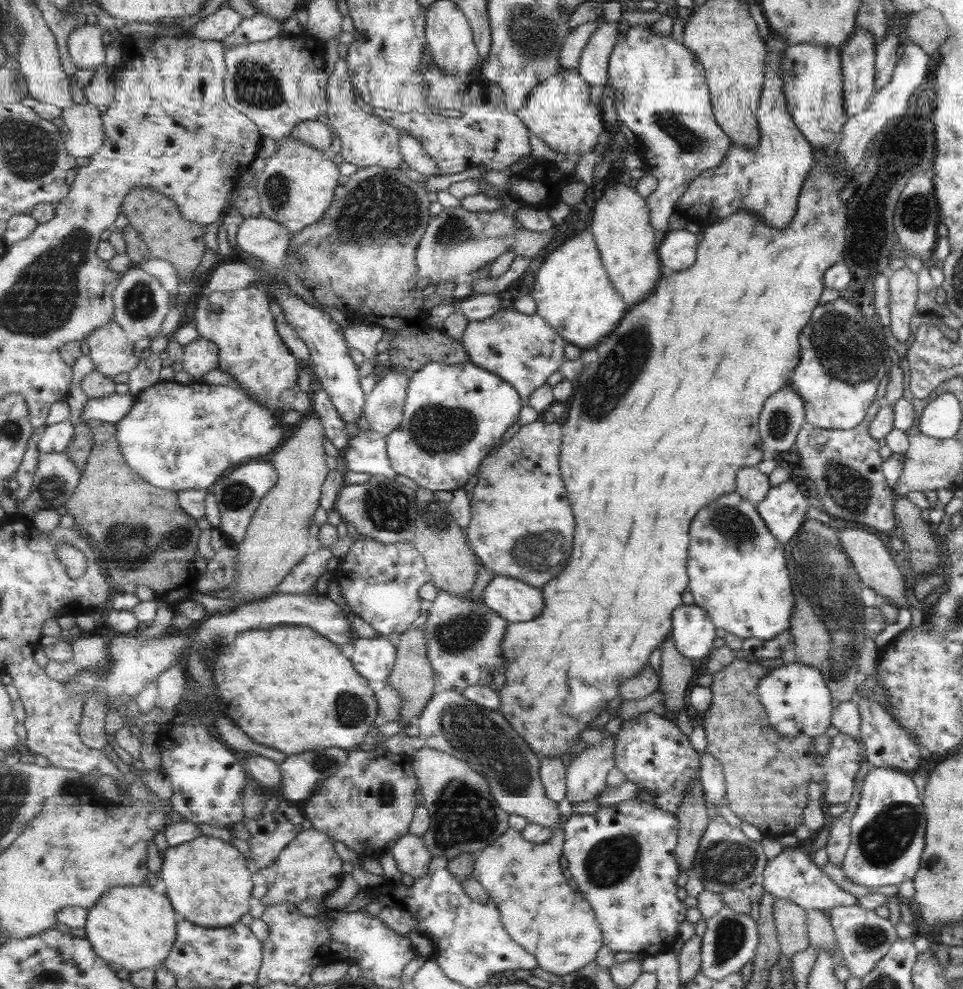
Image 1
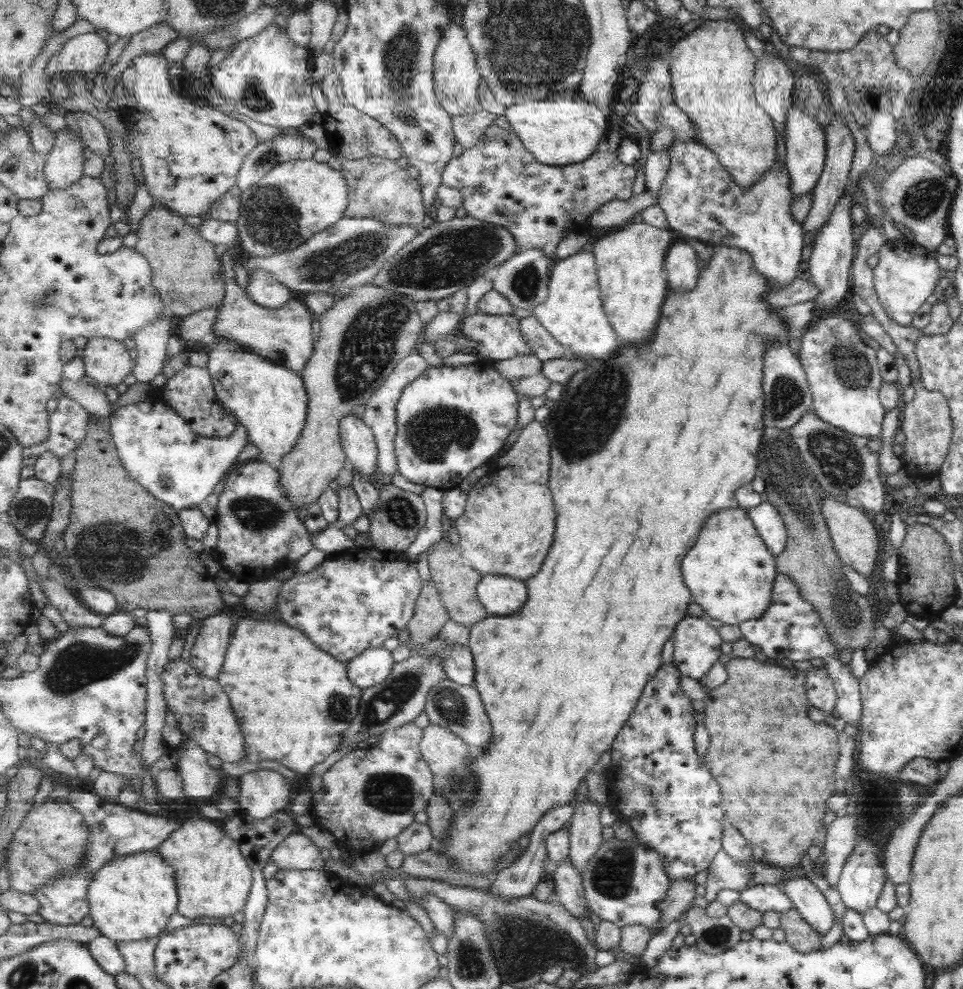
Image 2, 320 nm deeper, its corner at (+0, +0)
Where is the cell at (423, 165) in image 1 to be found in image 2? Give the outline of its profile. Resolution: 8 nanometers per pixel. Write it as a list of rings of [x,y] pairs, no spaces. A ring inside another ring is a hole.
[[[495,124],[486,130],[486,135],[478,145],[464,149],[460,157],[453,157],[444,168],[443,182],[458,188],[464,196],[463,206],[468,216],[485,222],[507,227],[514,234],[518,251],[541,248],[553,258],[557,246],[569,231],[583,229],[593,213],[611,200],[625,200],[633,196],[633,184],[637,178],[636,164],[623,164],[616,152],[596,152],[588,160],[567,166],[551,166],[539,162],[519,136],[511,129],[504,130]]]

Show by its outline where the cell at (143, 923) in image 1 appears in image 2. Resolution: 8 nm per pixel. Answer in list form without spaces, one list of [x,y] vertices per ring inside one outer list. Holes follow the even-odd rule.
[[[156,850],[116,856],[97,872],[89,887],[88,899],[93,926],[97,927],[103,936],[116,943],[155,938],[162,933],[171,917],[178,912],[180,894],[176,870]]]

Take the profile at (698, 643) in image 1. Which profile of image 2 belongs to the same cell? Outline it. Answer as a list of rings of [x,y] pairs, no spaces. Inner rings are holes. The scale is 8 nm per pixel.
[[[705,615],[688,617],[674,632],[674,663],[683,676],[699,681],[719,660],[724,640]]]

